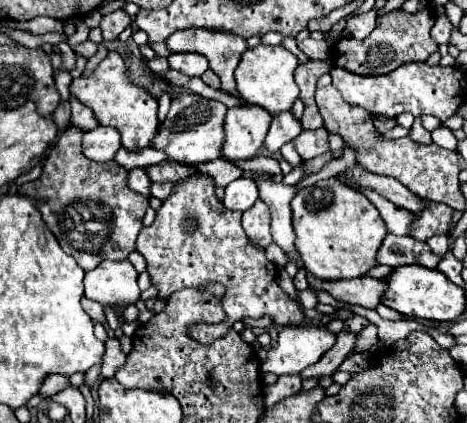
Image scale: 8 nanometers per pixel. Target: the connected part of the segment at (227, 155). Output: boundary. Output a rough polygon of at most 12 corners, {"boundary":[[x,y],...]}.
{"boundary":[[261,107],[229,109],[227,161],[255,157],[273,117]]}

